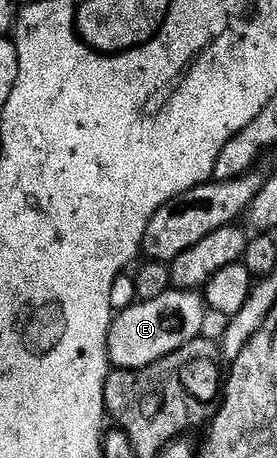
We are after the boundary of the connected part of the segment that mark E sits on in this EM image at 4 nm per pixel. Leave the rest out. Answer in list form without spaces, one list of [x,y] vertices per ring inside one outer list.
[[[170,289],[163,297],[151,301],[136,301],[129,308],[116,312],[109,326],[107,353],[110,368],[118,371],[138,371],[202,338],[207,308],[196,291]]]

